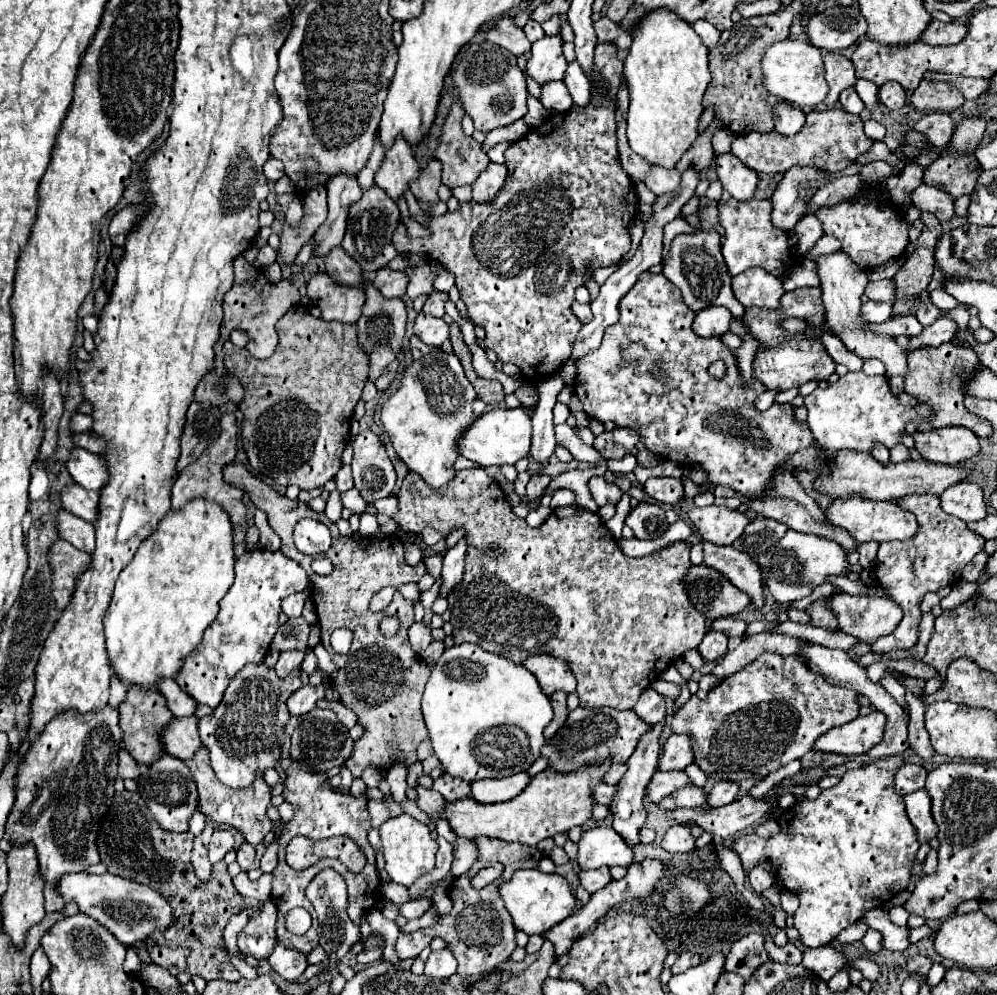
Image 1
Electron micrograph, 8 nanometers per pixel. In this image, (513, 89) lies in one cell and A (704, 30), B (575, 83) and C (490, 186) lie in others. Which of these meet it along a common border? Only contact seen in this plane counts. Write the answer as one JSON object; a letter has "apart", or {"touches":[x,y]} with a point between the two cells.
{"A":"apart","B":"apart","C":"apart"}

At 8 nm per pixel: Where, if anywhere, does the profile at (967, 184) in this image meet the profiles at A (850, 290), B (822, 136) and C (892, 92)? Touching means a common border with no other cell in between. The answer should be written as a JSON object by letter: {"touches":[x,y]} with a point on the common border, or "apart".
{"A":"apart","B":"apart","C":"apart"}

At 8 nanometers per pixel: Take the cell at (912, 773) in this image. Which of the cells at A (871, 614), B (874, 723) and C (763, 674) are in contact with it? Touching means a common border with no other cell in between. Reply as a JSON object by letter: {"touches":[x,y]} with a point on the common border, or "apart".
{"A":"apart","B":"apart","C":"apart"}

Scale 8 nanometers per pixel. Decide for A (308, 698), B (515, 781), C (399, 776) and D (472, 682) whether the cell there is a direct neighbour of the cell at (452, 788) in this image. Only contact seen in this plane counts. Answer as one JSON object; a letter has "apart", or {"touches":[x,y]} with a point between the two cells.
{"A":"apart","B":{"touches":[472,790]},"C":"apart","D":{"touches":[458,777]}}

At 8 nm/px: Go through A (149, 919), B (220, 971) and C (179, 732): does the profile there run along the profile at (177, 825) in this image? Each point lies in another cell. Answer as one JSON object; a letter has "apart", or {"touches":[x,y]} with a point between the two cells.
{"A":"apart","B":{"touches":[154,818]},"C":{"touches":[176,758]}}

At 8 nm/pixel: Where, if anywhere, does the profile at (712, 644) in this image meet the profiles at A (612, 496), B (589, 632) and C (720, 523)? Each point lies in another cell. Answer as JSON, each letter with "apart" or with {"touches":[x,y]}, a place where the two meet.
{"A":"apart","B":{"touches":[701,639]},"C":"apart"}

